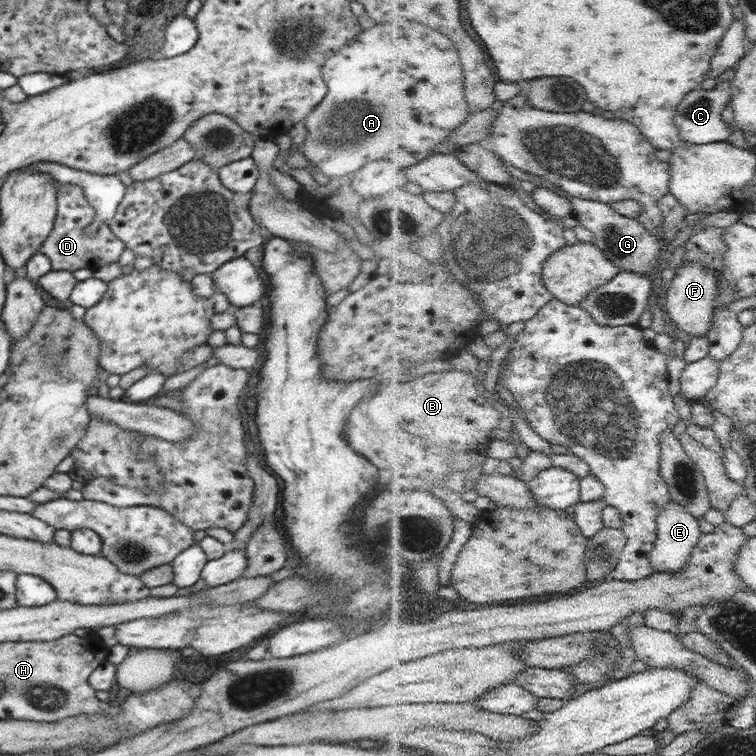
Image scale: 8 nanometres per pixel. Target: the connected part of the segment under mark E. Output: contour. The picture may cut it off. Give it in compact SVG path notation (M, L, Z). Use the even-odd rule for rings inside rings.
M671 502L666 510L662 510L659 516L658 540L653 555L650 556L654 570L657 574L678 574L688 566L693 559L696 547L705 536L702 532L701 519L698 519L688 508L684 508L678 502Z

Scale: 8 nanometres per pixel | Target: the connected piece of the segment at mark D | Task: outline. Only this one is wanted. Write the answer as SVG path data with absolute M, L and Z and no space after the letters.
M63 183L63 186L57 189L57 201L58 208L53 229L39 250L51 260L53 270L73 273L80 268L89 268L95 271L104 264L118 261L120 254L124 252L125 243L114 236L108 224L101 224L95 234L84 233L95 220L95 210L87 201L81 186Z

